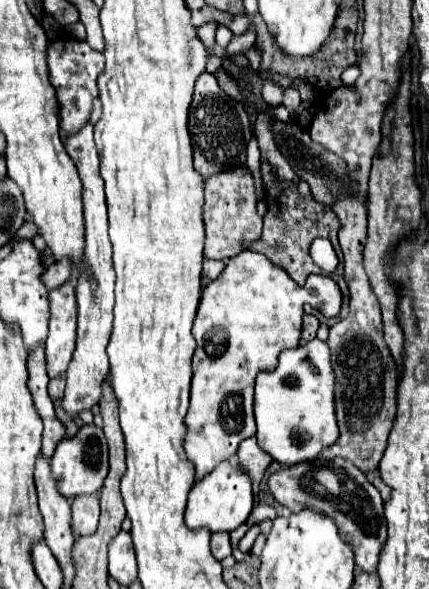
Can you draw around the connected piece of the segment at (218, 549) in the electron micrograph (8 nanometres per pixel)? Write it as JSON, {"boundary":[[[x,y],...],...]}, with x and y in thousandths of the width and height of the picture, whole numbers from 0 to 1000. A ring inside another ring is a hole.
{"boundary":[[[527,903],[494,907],[494,920],[490,920],[490,927],[494,927],[494,944],[499,944],[503,951],[517,951],[517,947],[527,947],[527,944],[541,941],[536,913],[531,913]]]}

